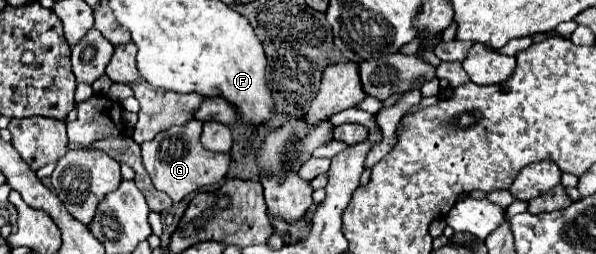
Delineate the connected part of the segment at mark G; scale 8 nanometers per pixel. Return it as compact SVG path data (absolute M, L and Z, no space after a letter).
M189 120L183 126L171 126L163 132L159 132L151 142L145 142L141 146L143 150L143 166L147 168L151 182L157 190L165 192L173 202L183 200L187 194L201 190L203 186L217 184L223 180L229 172L231 164L231 154L217 154L209 152L201 146L199 136L201 136L201 124L199 120Z

